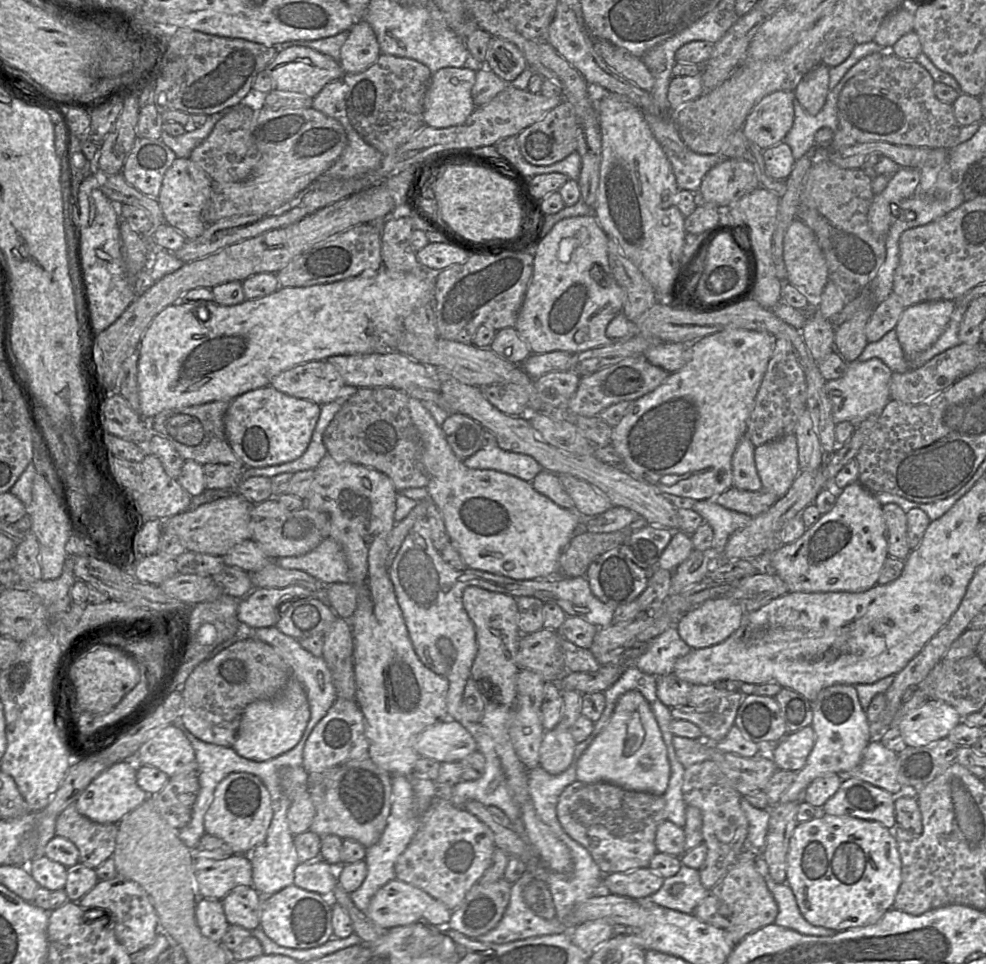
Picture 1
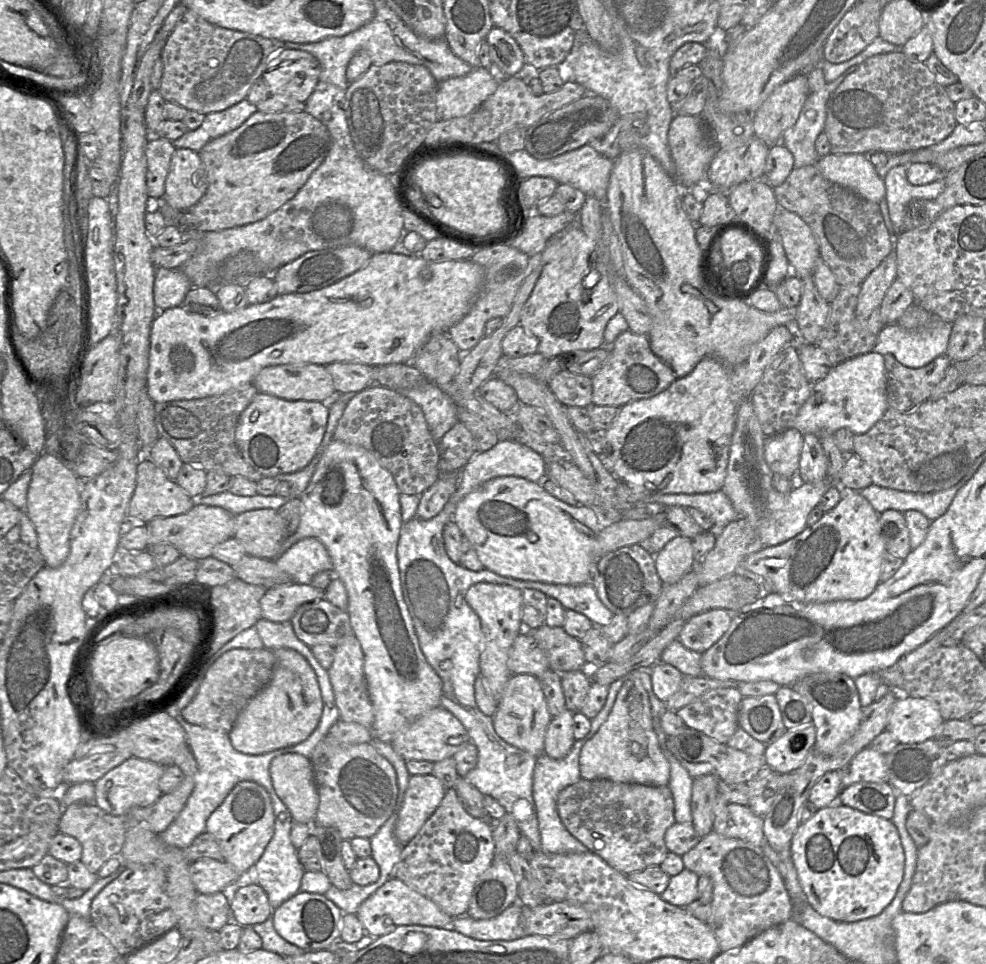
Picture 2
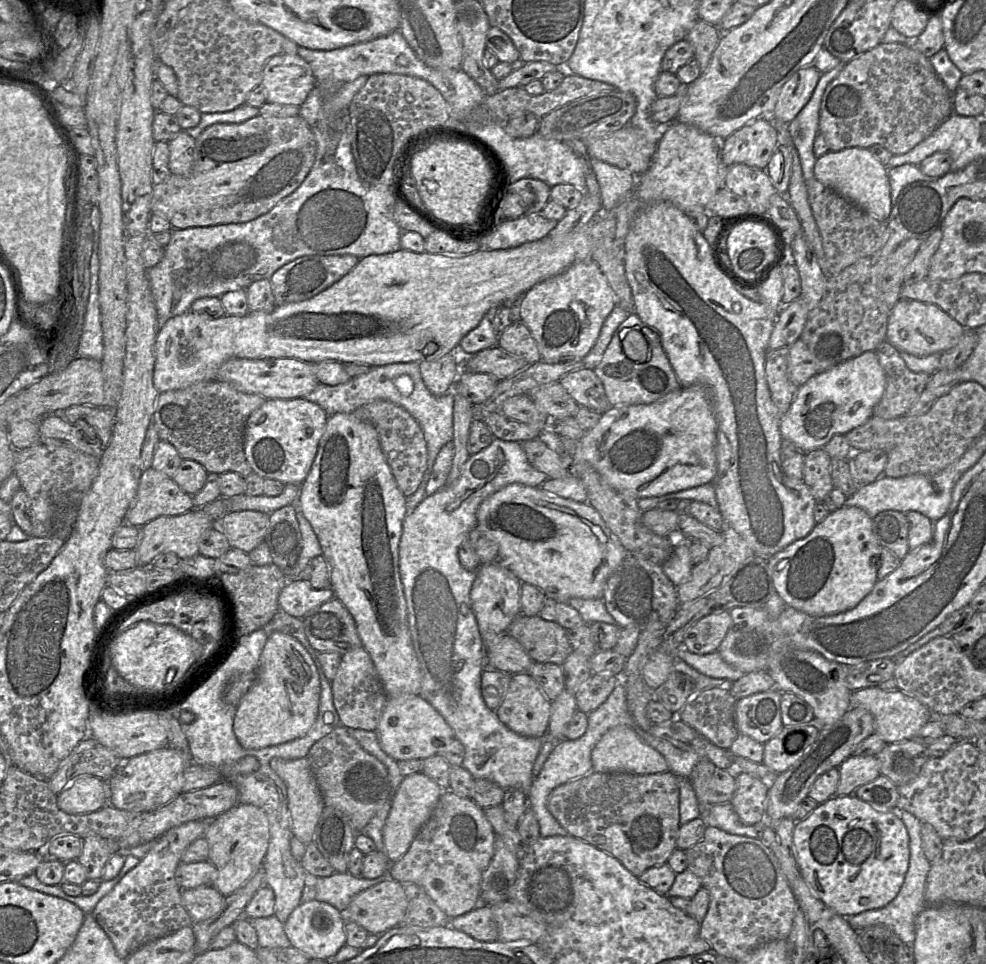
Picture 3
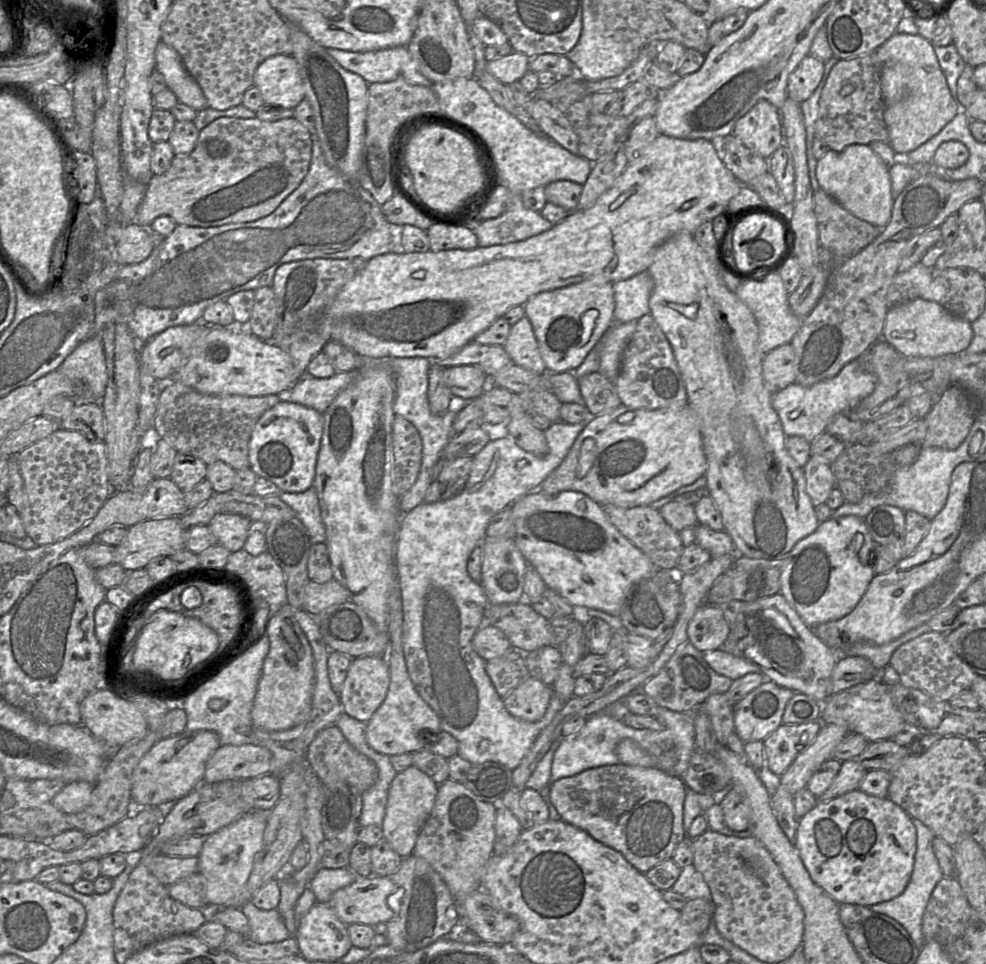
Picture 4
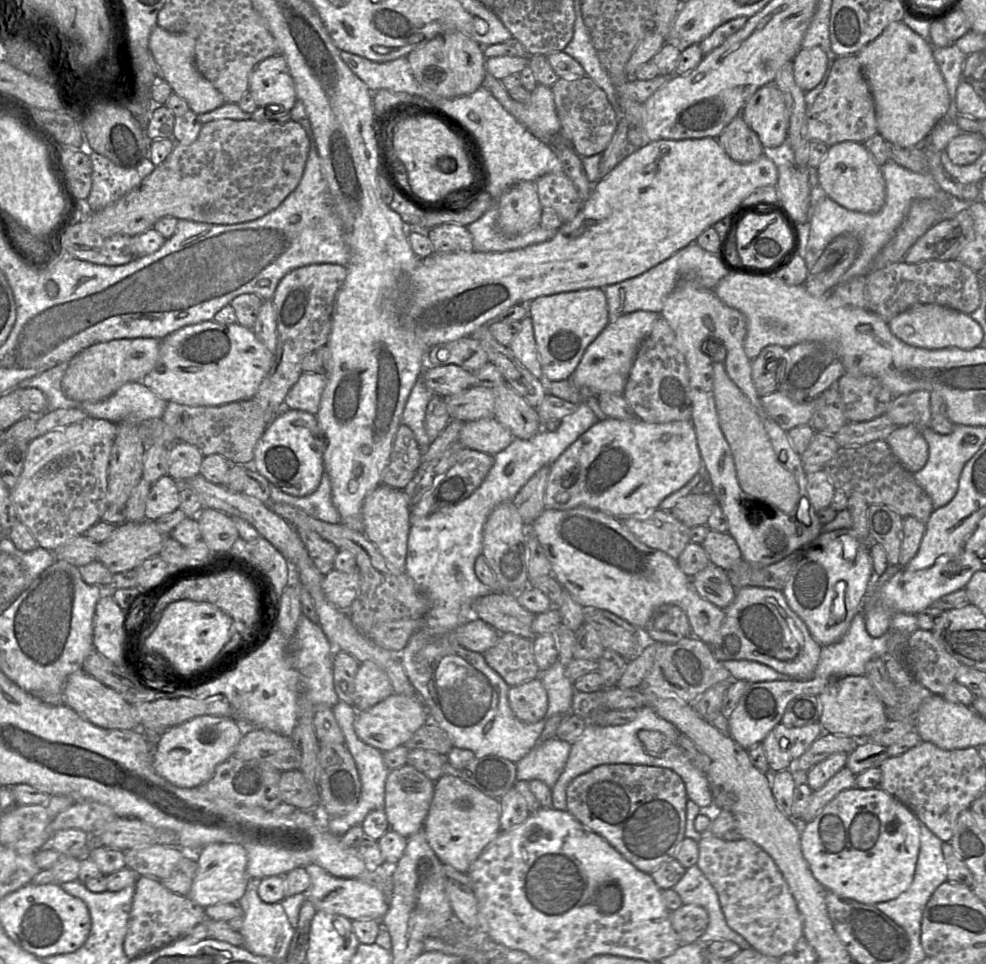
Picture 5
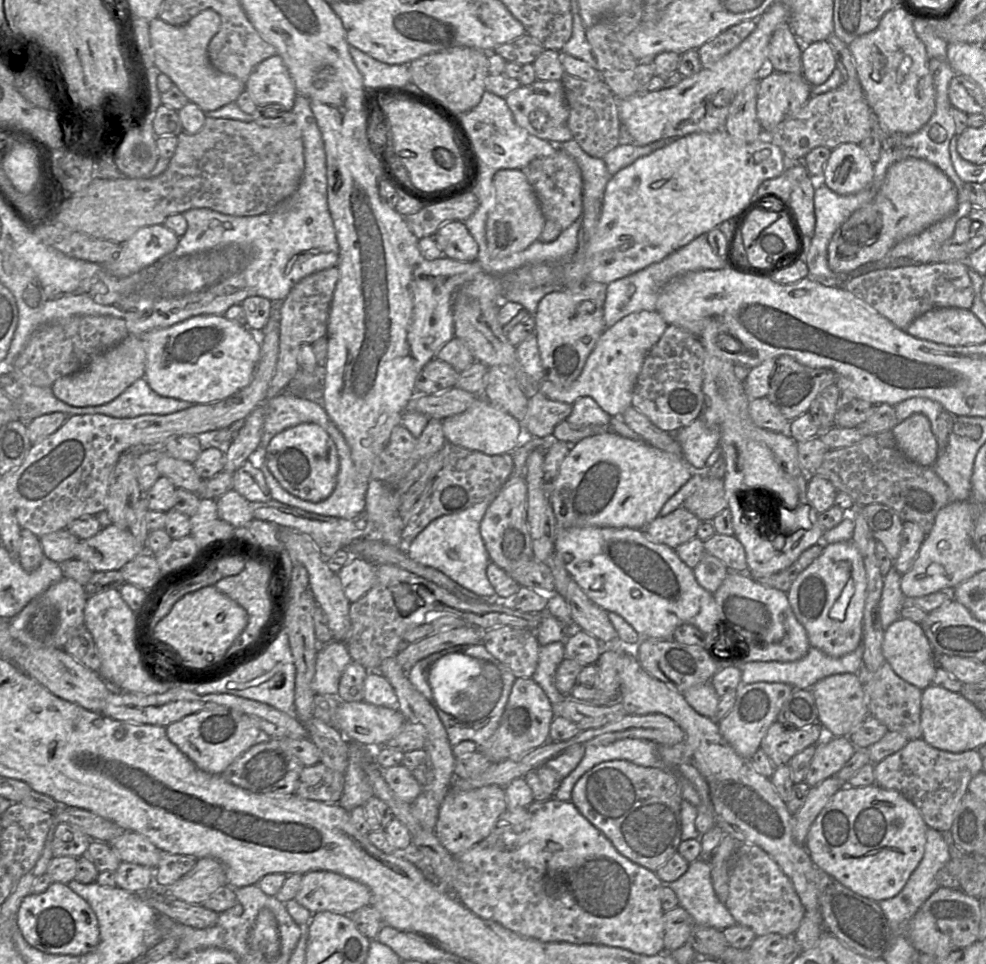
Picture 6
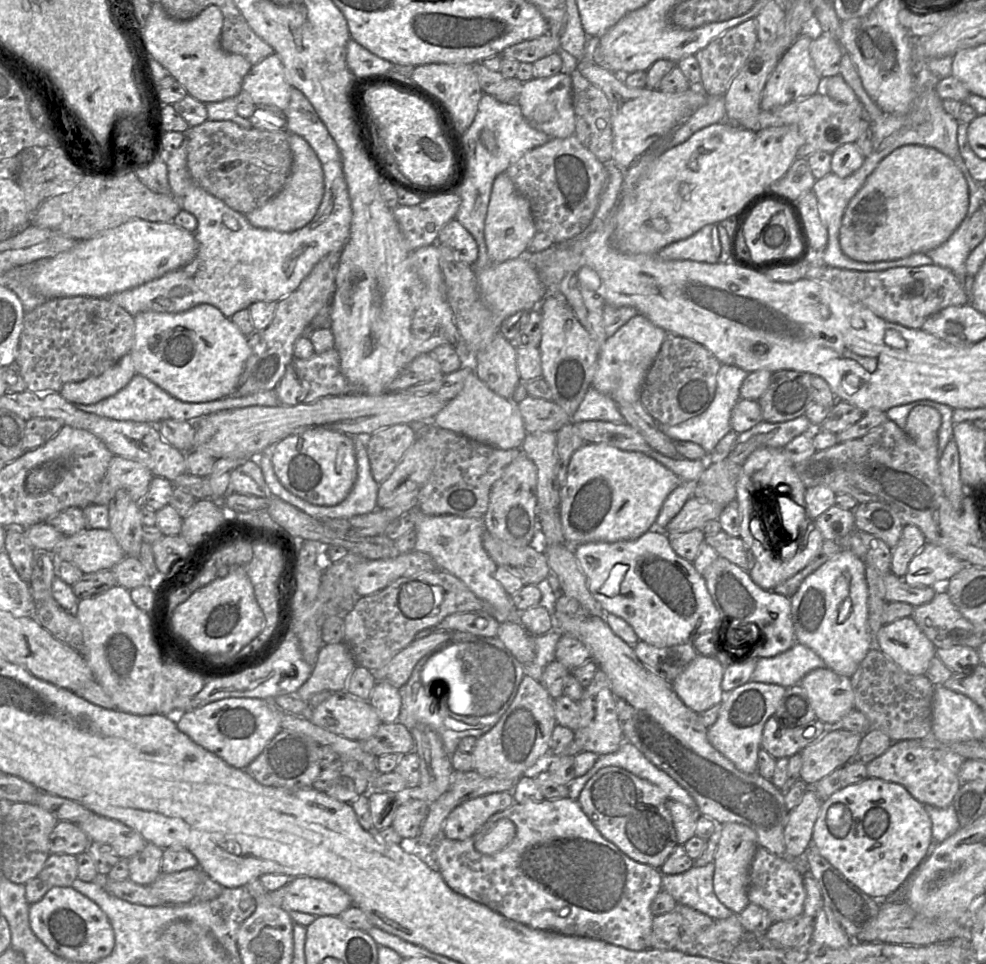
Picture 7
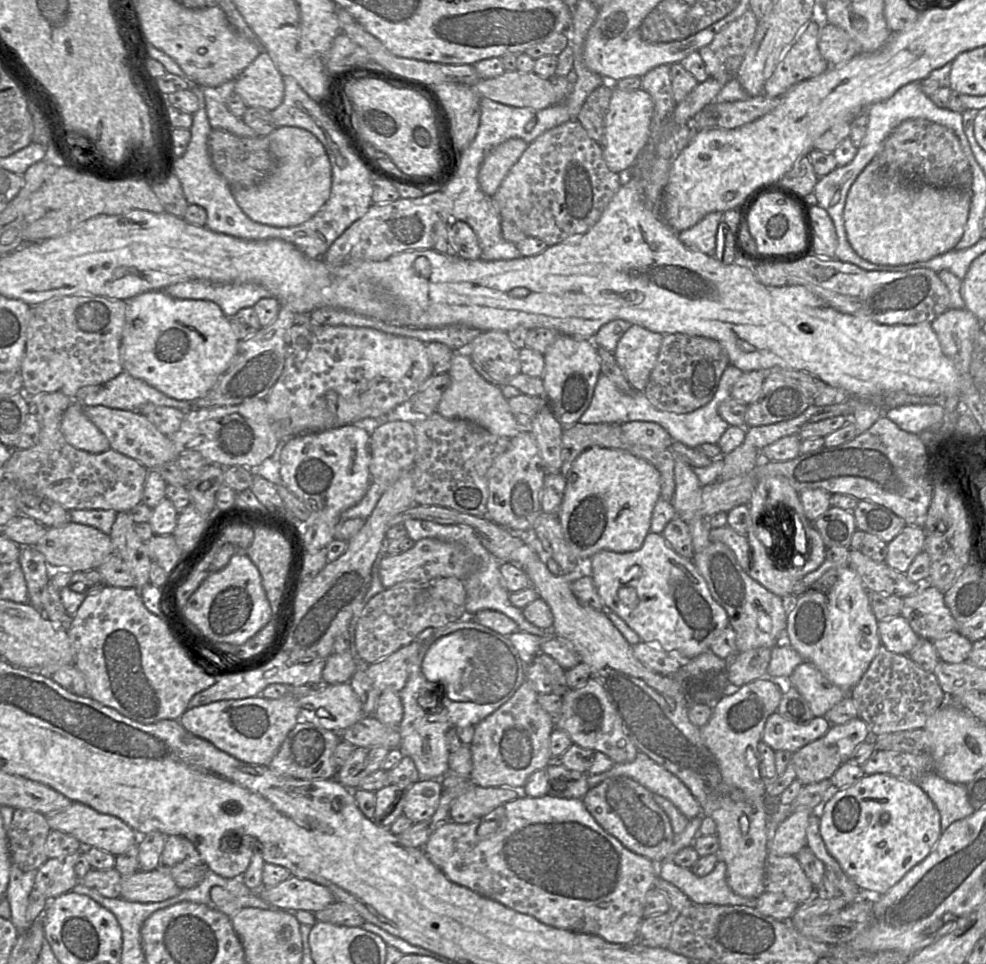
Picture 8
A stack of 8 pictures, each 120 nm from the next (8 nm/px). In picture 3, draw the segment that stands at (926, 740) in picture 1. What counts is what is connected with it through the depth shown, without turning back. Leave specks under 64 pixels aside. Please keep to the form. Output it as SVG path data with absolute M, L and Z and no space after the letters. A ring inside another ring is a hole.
M878 686L852 692L851 708L862 707L874 717L875 733L887 744L908 741L931 720L931 711L916 698L901 690L883 691Z

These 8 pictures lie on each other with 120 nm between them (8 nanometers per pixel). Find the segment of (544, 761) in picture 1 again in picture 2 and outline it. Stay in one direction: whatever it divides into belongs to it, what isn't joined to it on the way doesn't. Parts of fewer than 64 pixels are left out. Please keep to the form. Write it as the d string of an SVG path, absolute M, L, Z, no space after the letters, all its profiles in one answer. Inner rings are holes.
M565 708L558 716L551 719L545 734L544 754L552 759L563 759L568 755L576 741L573 717L574 713Z

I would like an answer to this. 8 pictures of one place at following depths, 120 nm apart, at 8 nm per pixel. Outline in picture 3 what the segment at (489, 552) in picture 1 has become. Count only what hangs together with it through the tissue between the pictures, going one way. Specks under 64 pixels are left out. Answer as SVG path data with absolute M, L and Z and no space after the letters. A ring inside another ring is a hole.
M519 483L505 486L486 498L477 511L477 525L481 527L488 536L498 544L498 556L496 562L511 571L522 583L529 583L540 588L547 598L557 602L567 602L571 598L602 599L606 582L611 574L618 568L628 552L624 549L619 540L614 536L600 513L589 503L579 503L556 495L546 493L541 487L531 487Z

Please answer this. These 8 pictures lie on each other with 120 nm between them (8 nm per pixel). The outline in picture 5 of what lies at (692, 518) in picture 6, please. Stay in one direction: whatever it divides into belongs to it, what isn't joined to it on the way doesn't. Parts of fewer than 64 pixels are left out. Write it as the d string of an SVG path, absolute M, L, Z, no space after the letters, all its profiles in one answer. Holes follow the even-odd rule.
M656 509L645 516L620 520L640 542L665 552L675 560L691 542L691 528L680 522L670 510Z

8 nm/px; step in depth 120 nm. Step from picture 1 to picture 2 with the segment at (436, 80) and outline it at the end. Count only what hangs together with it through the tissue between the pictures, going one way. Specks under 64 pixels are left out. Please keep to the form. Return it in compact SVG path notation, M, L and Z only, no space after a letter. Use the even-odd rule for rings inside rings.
M473 68L468 74L452 77L438 83L436 93L436 112L439 120L449 120L473 112L498 88L499 83L486 68Z

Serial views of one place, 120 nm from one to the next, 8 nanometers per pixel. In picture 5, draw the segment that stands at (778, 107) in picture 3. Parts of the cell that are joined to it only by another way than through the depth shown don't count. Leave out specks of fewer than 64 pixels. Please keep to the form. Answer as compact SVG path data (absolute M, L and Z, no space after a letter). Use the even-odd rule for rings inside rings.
M818 46L801 48L792 63L795 82L804 92L808 92L821 82L827 69L828 56Z

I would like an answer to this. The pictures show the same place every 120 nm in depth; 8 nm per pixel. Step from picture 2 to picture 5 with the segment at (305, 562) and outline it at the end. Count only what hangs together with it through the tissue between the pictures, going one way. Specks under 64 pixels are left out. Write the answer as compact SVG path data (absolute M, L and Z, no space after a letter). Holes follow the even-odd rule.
M324 473L319 487L310 495L297 497L283 492L279 487L269 482L270 500L276 503L286 503L301 508L308 515L331 524L341 523L341 517L333 504L329 476Z

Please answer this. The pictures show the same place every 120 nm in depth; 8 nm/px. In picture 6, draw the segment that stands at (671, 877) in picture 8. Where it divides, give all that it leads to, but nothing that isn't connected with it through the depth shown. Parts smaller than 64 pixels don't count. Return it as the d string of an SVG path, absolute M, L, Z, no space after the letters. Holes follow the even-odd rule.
M699 858L691 862L681 877L665 885L675 892L678 905L692 916L696 925L722 931L736 924L714 891L709 859Z

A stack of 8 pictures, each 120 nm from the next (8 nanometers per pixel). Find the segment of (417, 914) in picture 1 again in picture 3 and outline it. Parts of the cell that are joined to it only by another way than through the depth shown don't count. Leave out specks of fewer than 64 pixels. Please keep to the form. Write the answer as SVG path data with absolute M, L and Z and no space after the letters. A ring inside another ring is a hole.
M392 879L358 893L345 911L347 920L361 925L369 934L384 934L402 922L408 906L403 885Z

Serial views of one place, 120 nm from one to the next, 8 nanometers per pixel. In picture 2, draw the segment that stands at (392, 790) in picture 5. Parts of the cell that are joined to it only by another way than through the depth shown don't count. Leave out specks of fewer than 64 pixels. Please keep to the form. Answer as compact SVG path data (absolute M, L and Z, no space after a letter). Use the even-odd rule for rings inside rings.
M432 774L410 775L395 825L395 836L402 846L415 837L434 813L445 791L441 781Z

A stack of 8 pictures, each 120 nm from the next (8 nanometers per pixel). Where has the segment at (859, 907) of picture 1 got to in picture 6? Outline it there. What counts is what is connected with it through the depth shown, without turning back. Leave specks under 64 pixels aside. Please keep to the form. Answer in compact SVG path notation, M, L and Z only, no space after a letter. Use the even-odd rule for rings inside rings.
M876 784L858 788L844 786L818 814L809 828L804 846L817 868L854 893L880 902L899 894L919 865L925 851L928 828L914 804L899 792L884 789Z

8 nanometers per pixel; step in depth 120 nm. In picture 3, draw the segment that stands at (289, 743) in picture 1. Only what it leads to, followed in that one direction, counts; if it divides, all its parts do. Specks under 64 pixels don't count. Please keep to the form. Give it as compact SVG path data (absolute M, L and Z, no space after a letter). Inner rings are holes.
M270 632L260 655L256 678L236 708L233 731L244 749L261 749L304 736L319 710L321 685L317 667L296 638Z

